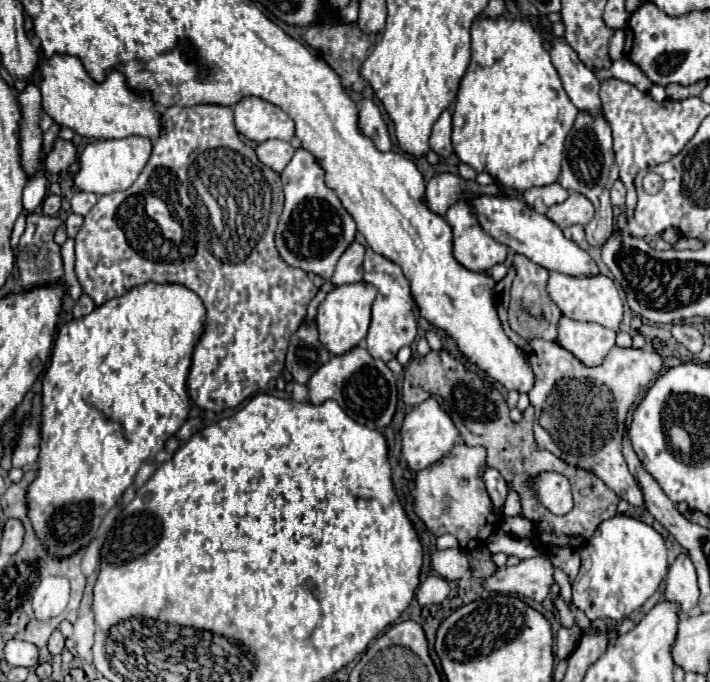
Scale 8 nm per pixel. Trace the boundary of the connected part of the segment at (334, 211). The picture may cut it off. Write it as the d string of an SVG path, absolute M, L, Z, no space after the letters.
M298 148L280 176L286 202L275 233L278 252L288 266L302 268L304 272L312 272L328 280L334 274L338 258L352 244L356 224L340 204L334 190L324 184L324 170L312 152Z

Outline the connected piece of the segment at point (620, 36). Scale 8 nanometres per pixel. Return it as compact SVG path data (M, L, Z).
M616 30L614 36L610 38L610 58L612 60L622 58L622 50L624 50L624 30Z

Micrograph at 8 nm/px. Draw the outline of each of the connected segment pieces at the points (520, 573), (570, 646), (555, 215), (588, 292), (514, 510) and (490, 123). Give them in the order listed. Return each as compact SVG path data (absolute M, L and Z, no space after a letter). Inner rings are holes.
M548 556L522 560L518 566L502 566L492 578L484 580L486 590L522 594L536 602L542 602L550 594L552 584L554 566Z
M574 623L572 630L566 630L566 628L560 628L556 636L556 656L562 660L562 658L568 658L572 654L576 647L577 640L581 637L578 625Z
M570 192L562 204L550 206L546 216L562 230L568 226L574 226L574 224L584 226L594 218L594 206L586 196L582 196L578 192Z
M550 272L546 292L562 310L564 316L582 322L596 322L610 330L618 330L622 322L622 300L612 282L612 278L598 274L598 276L566 276L560 272Z
M510 488L508 496L506 496L506 502L504 502L504 508L502 508L504 516L520 516L522 514L522 504L520 504L520 496L518 492L514 492Z
M526 18L476 20L472 24L472 58L460 82L452 106L452 146L458 158L476 172L488 172L500 186L526 192L532 186L548 186L558 180L564 157L564 141L576 120L578 108L566 96L560 76L550 62L544 40Z

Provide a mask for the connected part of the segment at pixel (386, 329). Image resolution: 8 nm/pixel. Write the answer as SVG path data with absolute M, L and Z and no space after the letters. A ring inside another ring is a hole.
M366 248L364 282L374 284L378 290L378 296L372 304L372 320L370 320L370 330L366 336L366 350L370 352L370 356L388 362L388 360L396 358L396 354L402 346L408 346L416 338L416 320L412 314L414 300L410 294L410 284L404 278L400 266L396 266L394 262L386 260L384 256L372 252L372 248Z

